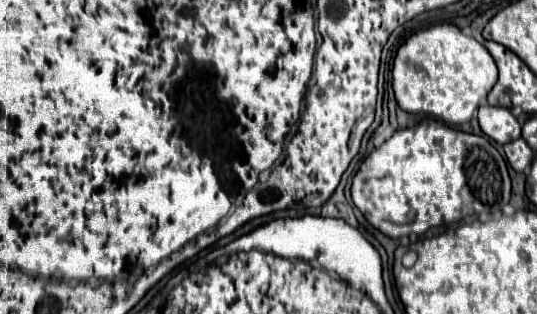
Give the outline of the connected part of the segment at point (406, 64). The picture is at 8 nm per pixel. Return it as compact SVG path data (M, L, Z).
M436 24L426 30L420 30L412 34L396 52L394 66L392 66L392 88L396 94L396 102L402 110L410 114L432 114L446 124L464 124L472 118L472 114L478 110L478 102L488 96L492 86L498 80L498 68L490 52L476 42L472 36L464 36L458 26L454 24Z

